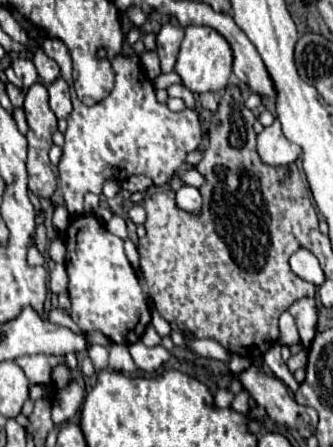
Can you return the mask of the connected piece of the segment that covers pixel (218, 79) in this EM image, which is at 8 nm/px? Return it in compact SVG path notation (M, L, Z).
M191 25L185 29L185 39L181 43L181 51L177 55L175 63L175 73L181 77L181 83L193 91L195 95L201 93L215 93L221 91L231 77L231 65L233 65L233 55L229 51L229 43L217 35L211 27L205 25Z

